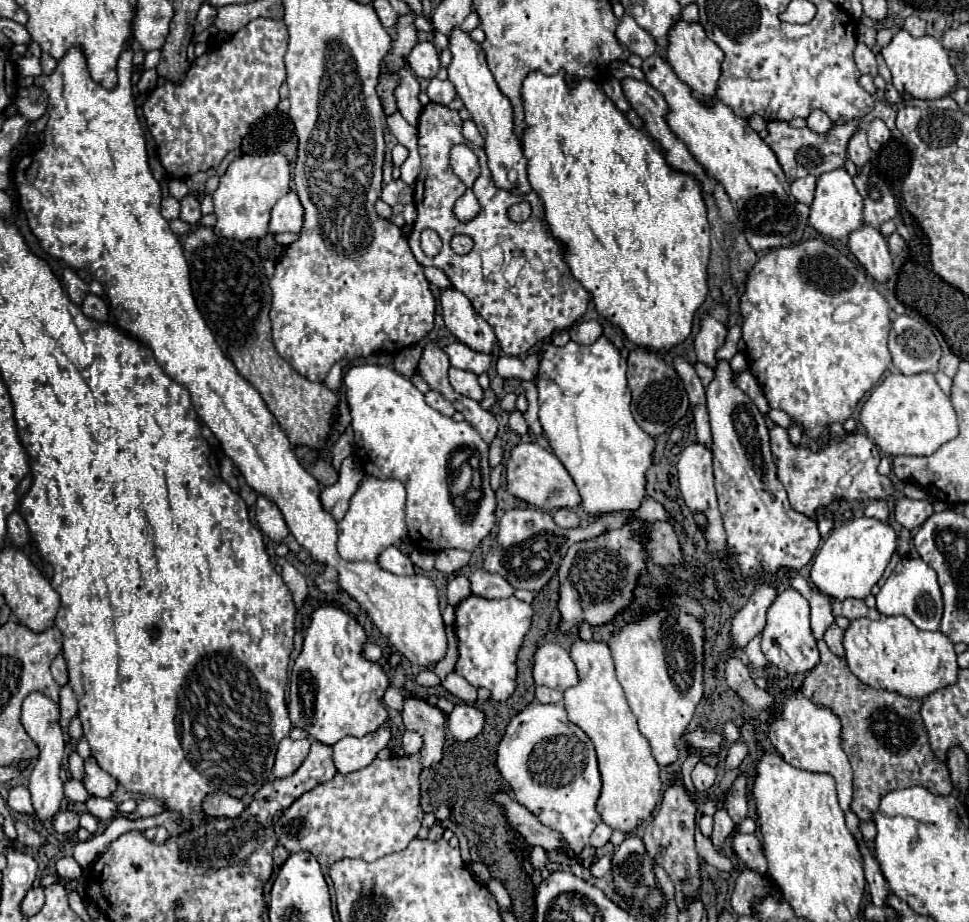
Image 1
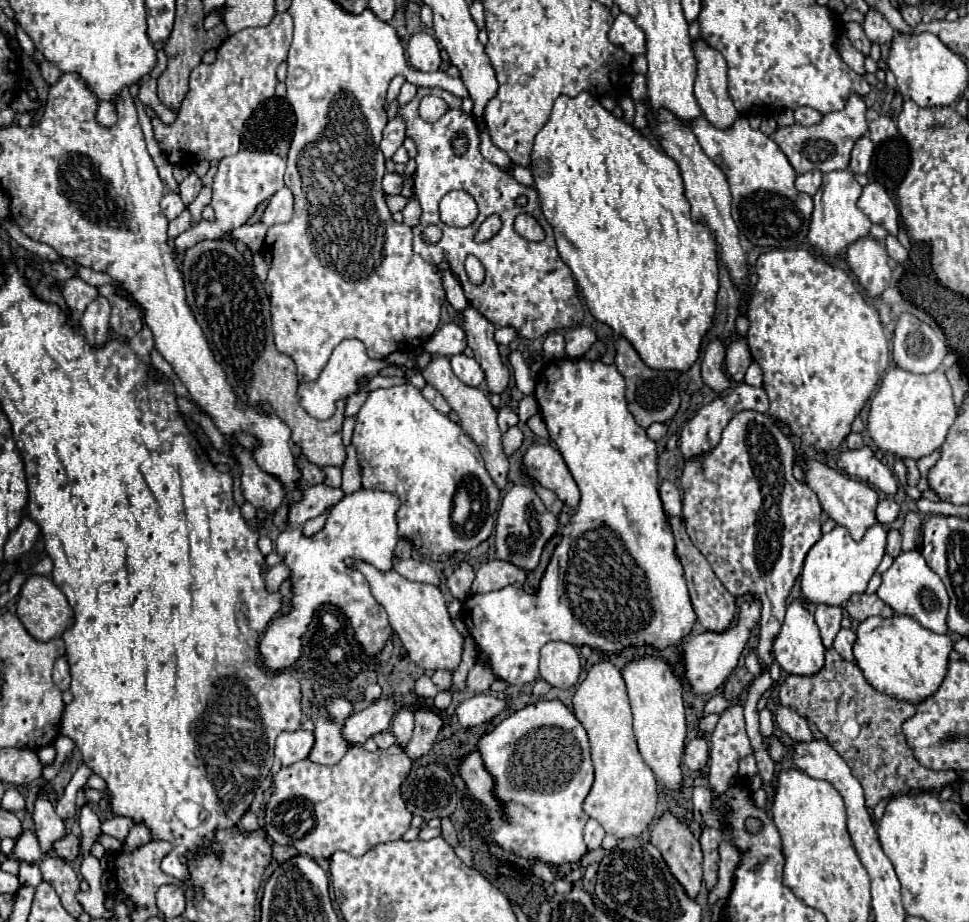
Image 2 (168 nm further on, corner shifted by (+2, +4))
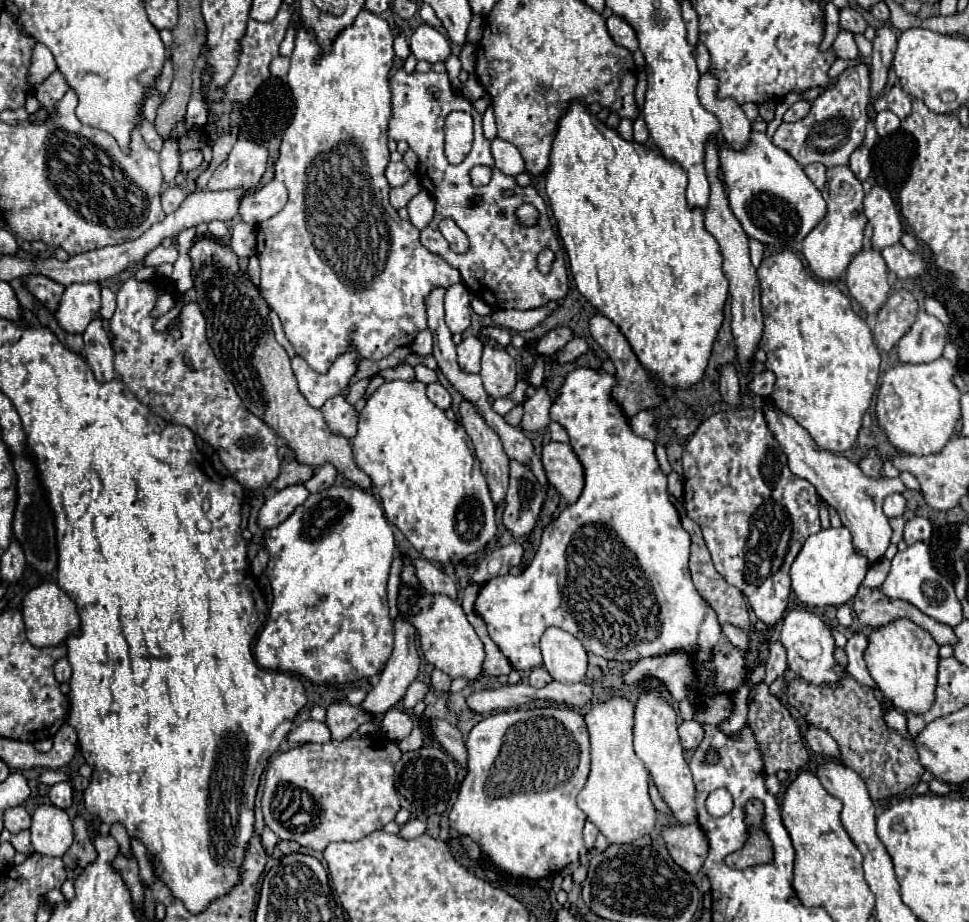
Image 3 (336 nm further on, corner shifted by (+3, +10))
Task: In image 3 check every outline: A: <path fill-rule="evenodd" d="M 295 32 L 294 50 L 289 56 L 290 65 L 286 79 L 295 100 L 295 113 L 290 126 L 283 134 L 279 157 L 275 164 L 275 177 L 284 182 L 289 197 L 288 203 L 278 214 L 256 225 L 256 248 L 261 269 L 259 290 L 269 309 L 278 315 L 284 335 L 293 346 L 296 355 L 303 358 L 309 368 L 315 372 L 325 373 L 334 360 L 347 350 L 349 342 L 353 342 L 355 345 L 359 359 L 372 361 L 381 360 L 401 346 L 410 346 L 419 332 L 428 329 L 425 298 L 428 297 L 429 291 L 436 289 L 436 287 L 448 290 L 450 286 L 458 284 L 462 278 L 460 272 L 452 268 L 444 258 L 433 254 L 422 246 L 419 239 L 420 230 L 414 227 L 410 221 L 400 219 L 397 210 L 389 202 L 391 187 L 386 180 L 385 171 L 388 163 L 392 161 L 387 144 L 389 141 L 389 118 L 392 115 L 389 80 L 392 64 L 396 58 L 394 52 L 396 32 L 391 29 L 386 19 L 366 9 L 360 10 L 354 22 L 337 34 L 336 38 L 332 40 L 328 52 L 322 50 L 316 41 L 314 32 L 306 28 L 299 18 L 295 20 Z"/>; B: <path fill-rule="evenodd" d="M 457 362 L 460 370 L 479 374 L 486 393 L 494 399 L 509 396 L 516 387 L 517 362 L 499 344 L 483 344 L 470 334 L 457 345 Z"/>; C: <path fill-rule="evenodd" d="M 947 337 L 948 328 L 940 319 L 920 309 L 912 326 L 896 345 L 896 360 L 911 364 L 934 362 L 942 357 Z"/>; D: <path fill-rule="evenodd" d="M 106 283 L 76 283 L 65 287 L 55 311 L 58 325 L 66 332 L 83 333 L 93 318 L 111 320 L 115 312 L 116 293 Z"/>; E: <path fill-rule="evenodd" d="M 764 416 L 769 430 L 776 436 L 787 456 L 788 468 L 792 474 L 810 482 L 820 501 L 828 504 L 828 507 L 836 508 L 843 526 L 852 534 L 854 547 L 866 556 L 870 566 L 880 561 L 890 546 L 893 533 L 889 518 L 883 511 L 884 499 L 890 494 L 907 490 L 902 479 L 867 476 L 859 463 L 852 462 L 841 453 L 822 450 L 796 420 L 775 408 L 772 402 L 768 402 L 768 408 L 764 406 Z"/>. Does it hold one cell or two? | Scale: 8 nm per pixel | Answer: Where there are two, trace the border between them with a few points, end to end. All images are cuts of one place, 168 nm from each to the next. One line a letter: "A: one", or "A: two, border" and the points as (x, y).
A: one
B: two, border (483, 344), (480, 359), (479, 373)
C: one
D: two, border (102, 284), (100, 287), (99, 316)
E: one

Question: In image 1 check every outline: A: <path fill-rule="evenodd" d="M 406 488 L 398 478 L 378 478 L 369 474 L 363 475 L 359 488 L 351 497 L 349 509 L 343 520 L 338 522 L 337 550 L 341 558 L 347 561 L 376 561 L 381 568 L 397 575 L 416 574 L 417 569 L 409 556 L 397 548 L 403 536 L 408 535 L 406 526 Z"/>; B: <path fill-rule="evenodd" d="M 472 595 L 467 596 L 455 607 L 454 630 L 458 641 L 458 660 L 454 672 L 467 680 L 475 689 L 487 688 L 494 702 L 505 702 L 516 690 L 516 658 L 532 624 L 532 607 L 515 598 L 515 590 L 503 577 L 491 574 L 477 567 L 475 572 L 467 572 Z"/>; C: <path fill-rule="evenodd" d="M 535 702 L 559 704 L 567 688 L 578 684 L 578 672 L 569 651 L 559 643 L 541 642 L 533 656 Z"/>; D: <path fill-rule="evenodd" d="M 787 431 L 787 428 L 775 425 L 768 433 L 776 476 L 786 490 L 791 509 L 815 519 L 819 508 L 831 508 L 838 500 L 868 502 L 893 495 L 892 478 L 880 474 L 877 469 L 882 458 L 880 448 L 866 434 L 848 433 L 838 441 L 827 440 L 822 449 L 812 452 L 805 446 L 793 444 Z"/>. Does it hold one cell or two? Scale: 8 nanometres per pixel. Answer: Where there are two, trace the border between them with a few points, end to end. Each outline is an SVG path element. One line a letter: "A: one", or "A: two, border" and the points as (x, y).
A: two, border (397, 545), (388, 545), (375, 558), (376, 560)
B: two, border (472, 595), (487, 598), (503, 598), (513, 595)
C: two, border (536, 685), (546, 685), (559, 689), (563, 693)
D: one

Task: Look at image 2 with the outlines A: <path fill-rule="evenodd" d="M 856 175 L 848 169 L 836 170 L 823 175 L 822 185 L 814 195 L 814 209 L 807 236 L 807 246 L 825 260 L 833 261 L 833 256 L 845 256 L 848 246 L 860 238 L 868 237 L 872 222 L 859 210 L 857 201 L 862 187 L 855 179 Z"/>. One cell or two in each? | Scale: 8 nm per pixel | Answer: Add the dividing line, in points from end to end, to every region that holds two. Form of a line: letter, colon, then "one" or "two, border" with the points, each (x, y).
A: one

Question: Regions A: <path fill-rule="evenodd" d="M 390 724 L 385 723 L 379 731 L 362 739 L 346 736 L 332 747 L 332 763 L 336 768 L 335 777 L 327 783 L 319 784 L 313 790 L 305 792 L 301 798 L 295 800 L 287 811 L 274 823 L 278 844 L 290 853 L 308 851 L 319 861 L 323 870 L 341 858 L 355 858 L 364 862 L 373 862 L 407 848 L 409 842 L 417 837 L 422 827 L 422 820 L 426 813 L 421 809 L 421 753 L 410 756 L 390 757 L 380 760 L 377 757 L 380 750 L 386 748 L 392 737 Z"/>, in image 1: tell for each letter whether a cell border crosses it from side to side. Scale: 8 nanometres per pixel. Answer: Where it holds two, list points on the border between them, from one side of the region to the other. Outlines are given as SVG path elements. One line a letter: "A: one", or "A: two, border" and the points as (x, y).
A: two, border (377, 758), (375, 757), (361, 769), (349, 774), (338, 774)

